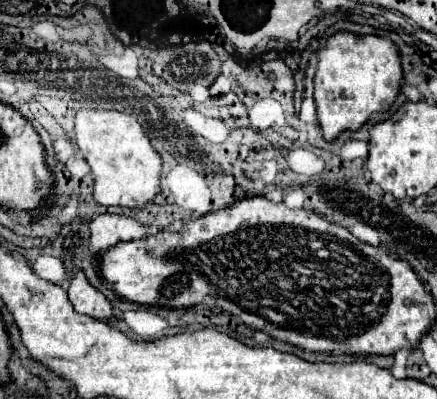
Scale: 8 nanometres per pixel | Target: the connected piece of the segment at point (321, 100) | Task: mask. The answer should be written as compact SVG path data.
M348 31L334 33L320 51L318 71L314 77L314 101L318 121L326 141L334 141L342 131L358 131L372 113L388 111L400 93L402 65L392 39L376 35L354 35Z

